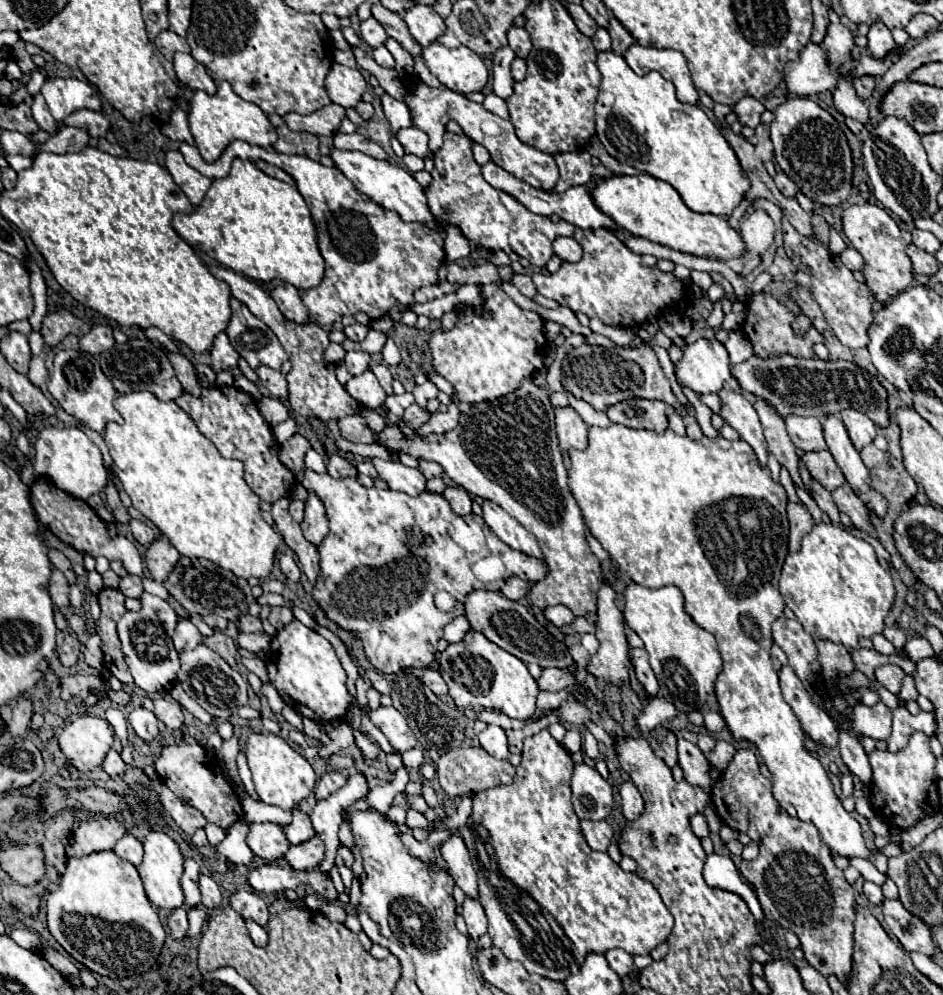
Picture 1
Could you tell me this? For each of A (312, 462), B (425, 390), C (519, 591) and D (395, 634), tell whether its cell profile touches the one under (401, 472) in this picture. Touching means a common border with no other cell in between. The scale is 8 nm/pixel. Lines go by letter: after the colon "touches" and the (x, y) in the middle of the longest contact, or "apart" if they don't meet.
A: apart
B: apart
C: apart
D: touches (405, 492)

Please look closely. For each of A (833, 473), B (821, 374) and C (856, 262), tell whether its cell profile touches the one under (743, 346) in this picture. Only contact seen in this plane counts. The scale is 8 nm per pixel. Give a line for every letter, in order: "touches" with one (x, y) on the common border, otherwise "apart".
A: apart
B: touches (743, 361)
C: apart

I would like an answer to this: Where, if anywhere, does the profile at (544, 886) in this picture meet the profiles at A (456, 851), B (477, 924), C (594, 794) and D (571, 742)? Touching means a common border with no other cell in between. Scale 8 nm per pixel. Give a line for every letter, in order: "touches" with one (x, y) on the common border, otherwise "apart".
A: touches (471, 863)
B: touches (485, 914)
C: touches (571, 793)
D: touches (565, 748)

